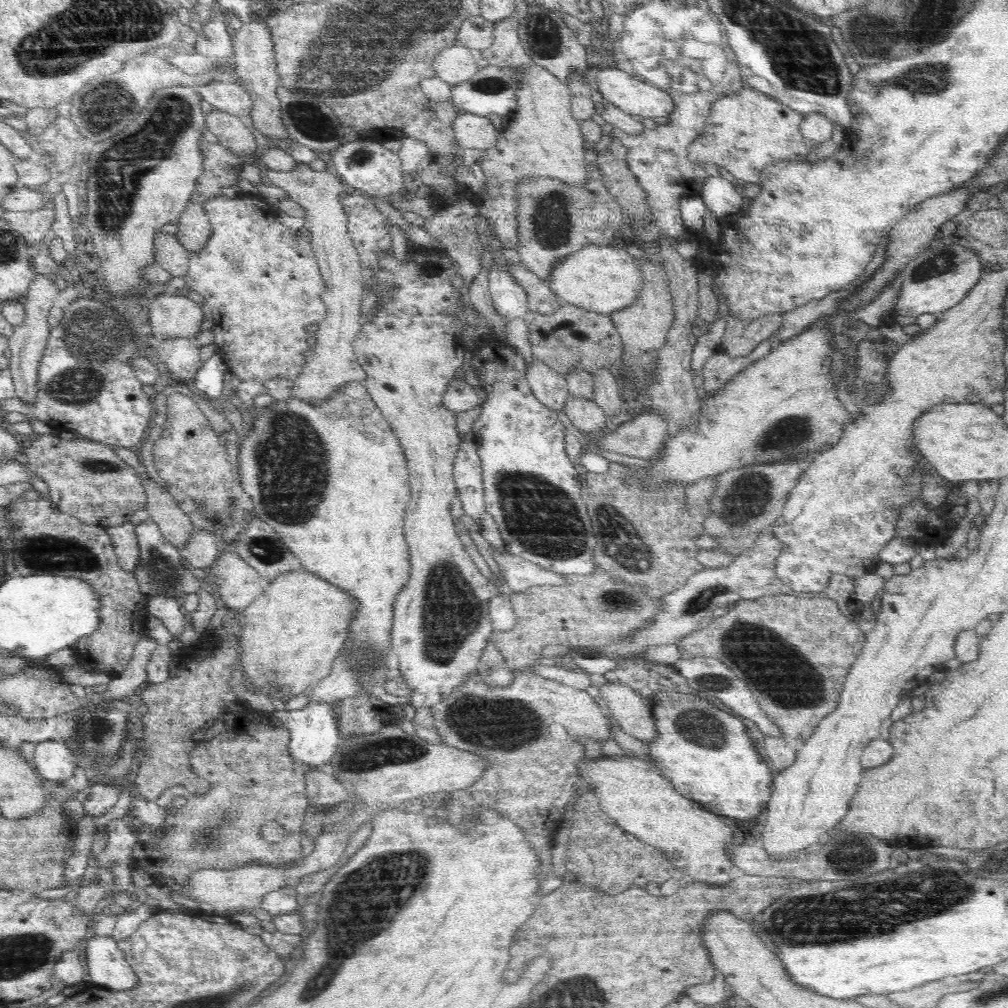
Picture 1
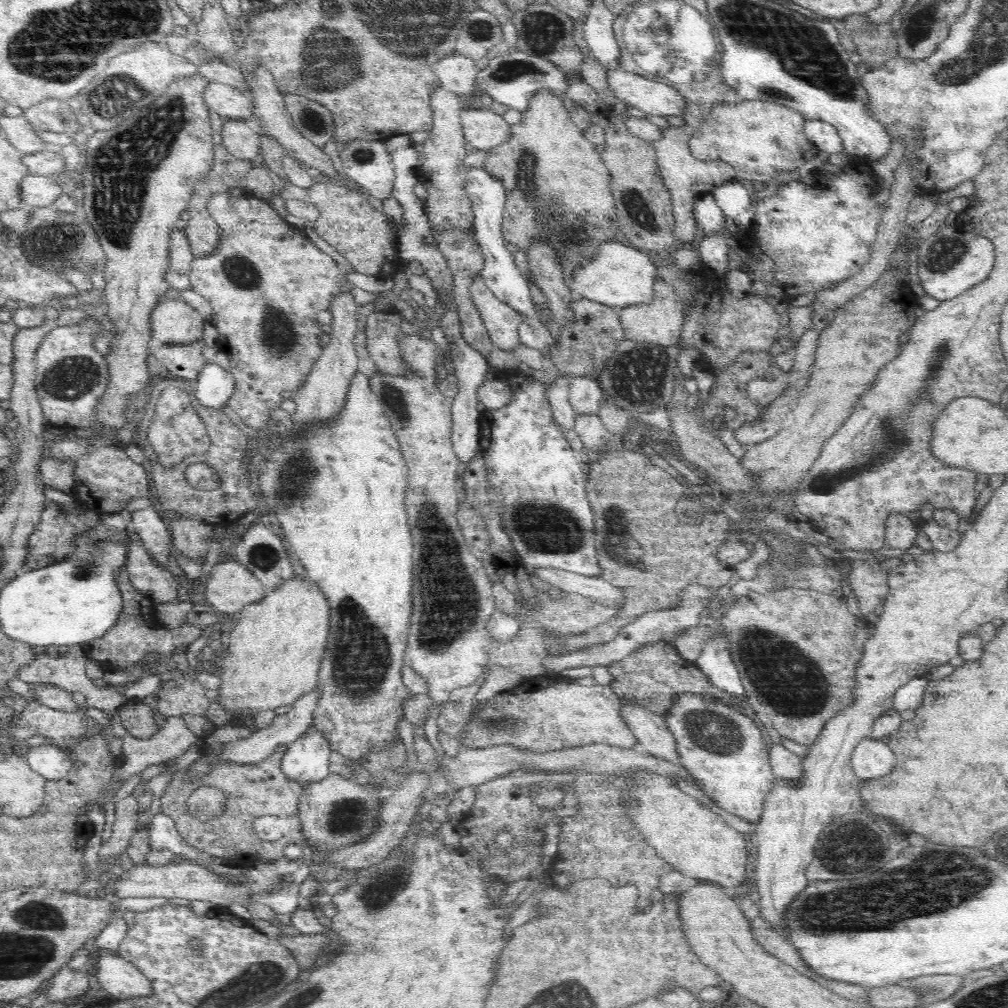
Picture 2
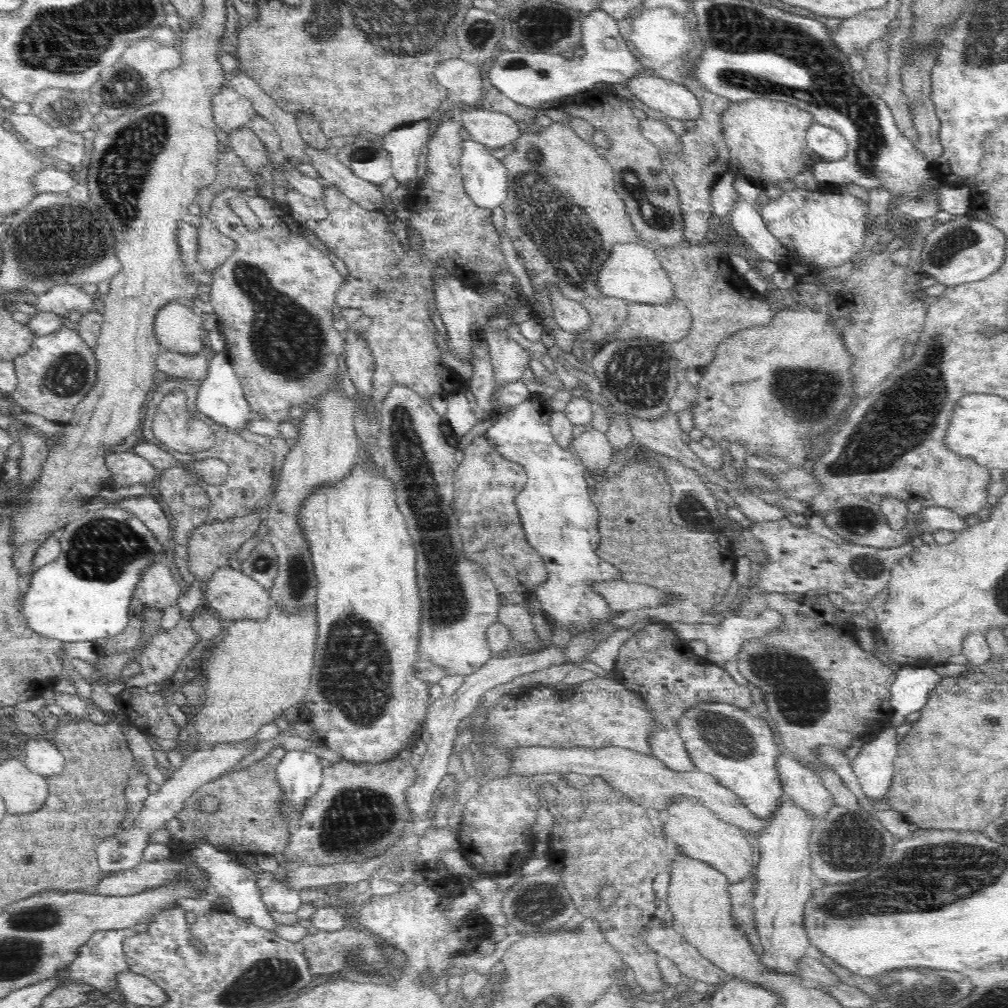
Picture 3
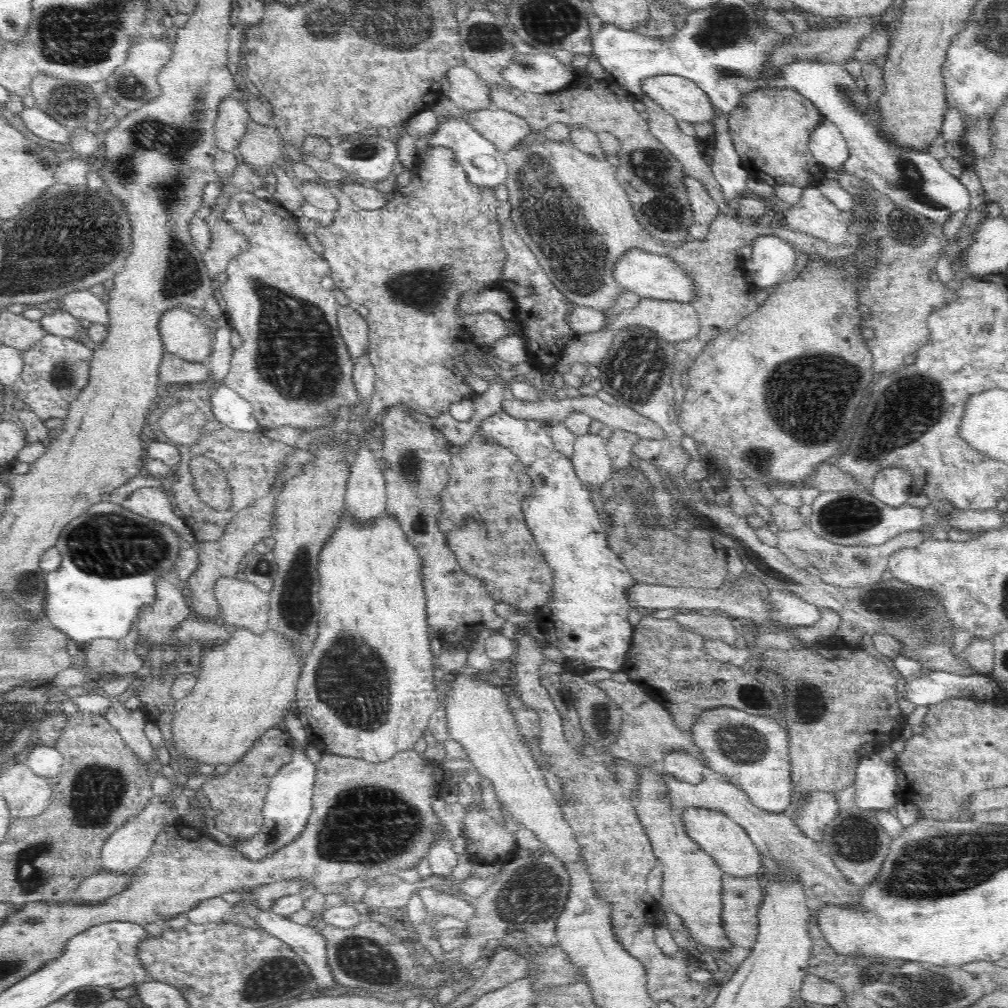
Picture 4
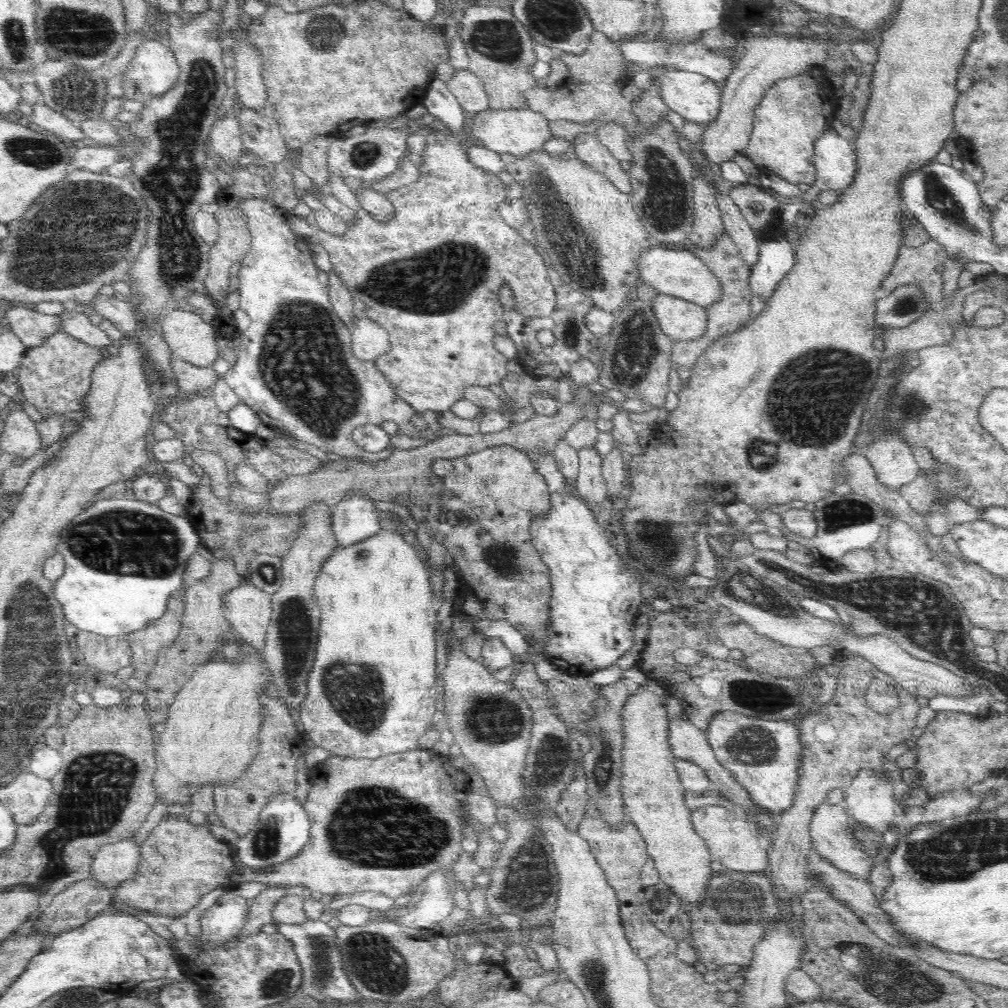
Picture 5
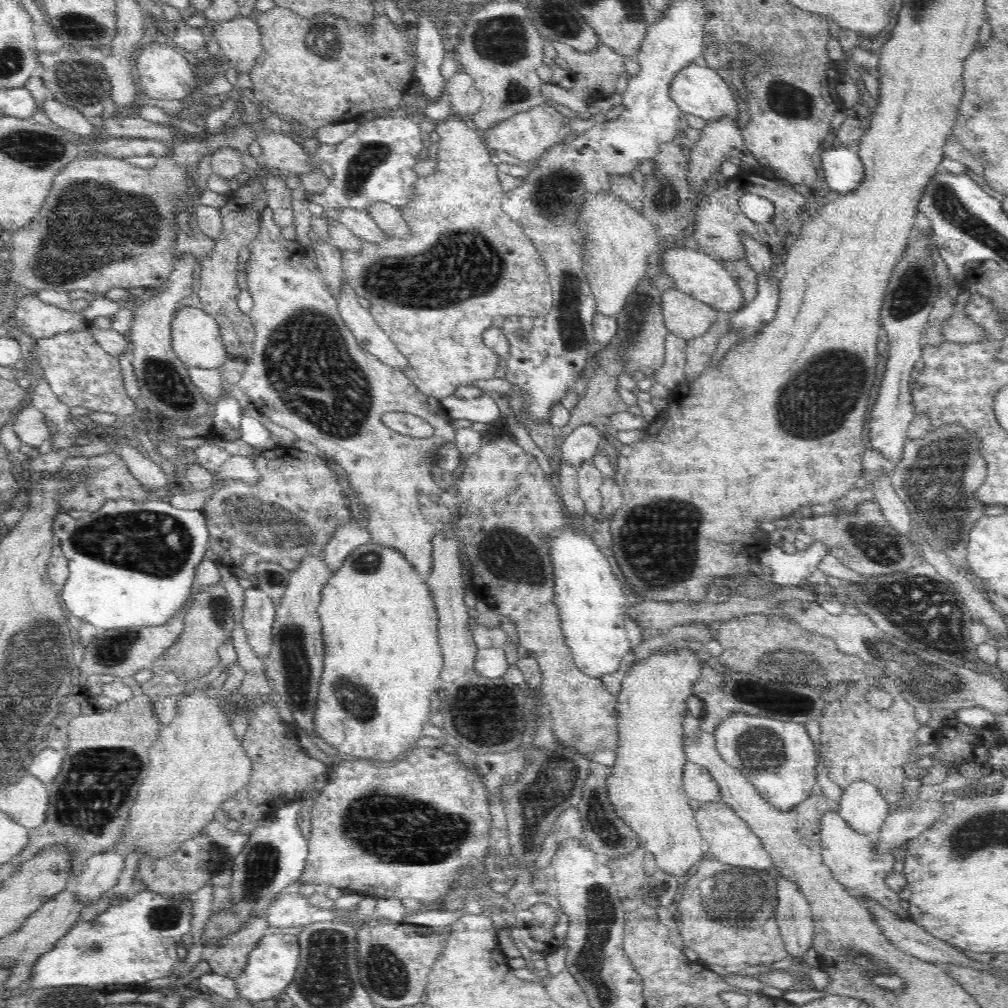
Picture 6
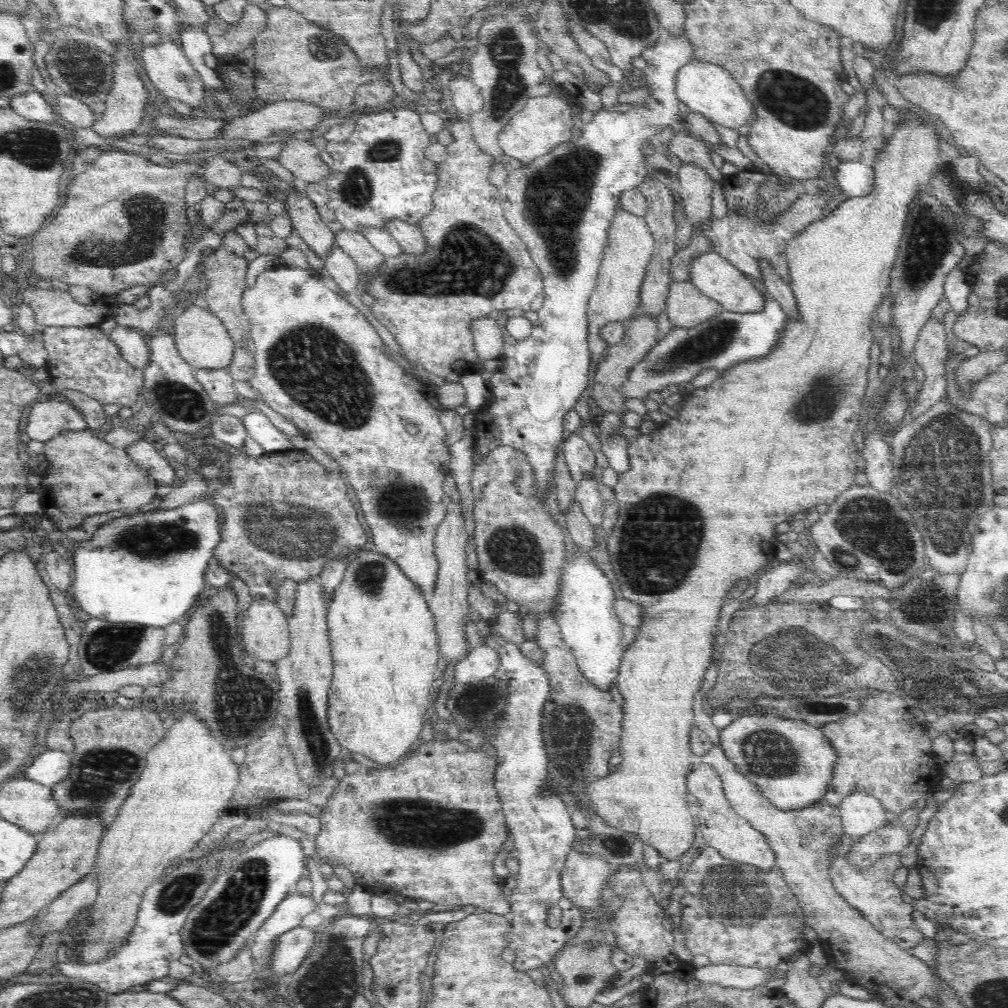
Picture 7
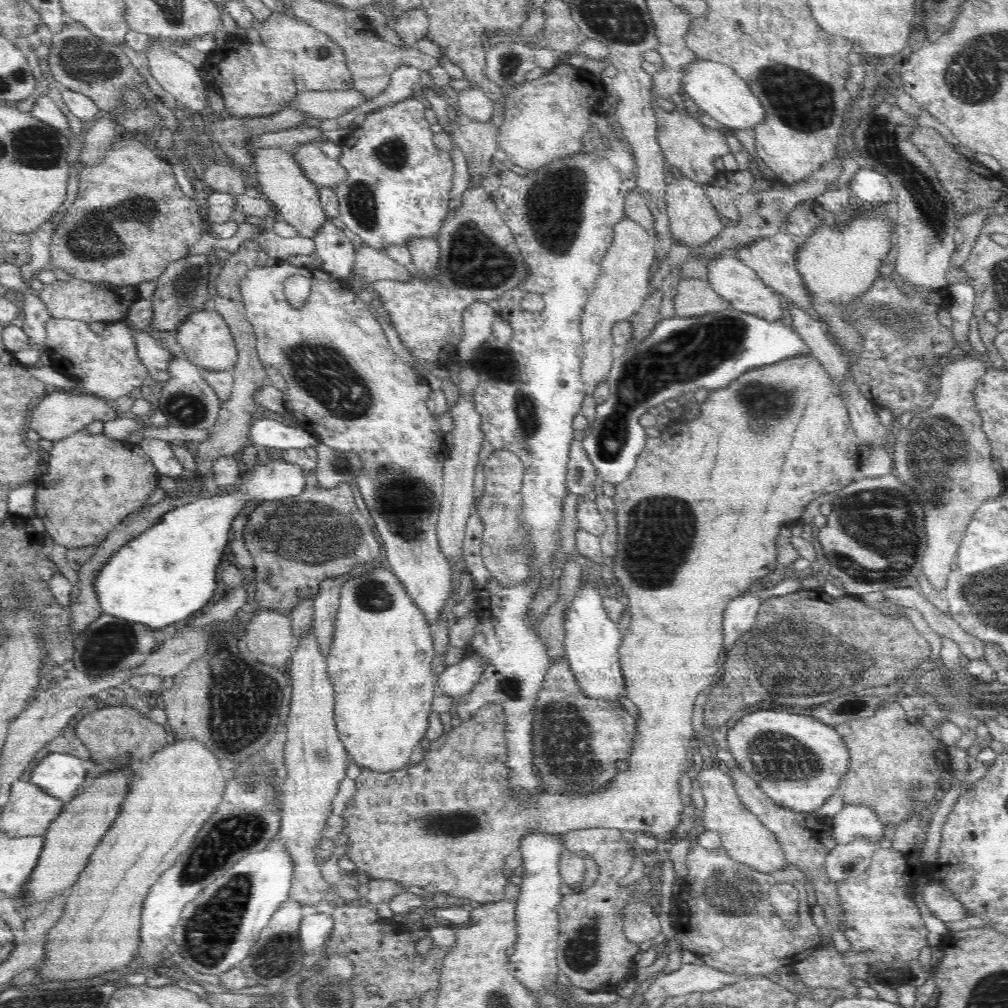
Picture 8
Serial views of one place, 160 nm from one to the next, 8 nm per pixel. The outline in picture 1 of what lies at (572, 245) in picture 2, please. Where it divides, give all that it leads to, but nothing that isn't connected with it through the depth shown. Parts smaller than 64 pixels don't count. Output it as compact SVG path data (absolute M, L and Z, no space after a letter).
M511 16L496 22L494 41L490 48L480 50L482 58L498 68L515 68L519 74L520 88L516 91L518 108L511 115L508 126L500 134L494 146L485 150L477 161L487 178L480 202L476 202L482 219L489 230L500 241L504 249L516 249L518 242L516 182L527 176L552 176L568 185L580 185L587 181L589 172L585 167L584 142L578 121L571 113L571 90L554 73L528 58L522 48L518 18Z

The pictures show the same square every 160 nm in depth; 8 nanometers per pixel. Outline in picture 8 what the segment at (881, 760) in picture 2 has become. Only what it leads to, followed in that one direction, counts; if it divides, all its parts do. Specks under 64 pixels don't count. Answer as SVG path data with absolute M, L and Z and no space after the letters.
M844 804L830 823L832 837L838 845L845 845L856 839L868 839L878 843L886 827L878 819L874 809L858 804Z

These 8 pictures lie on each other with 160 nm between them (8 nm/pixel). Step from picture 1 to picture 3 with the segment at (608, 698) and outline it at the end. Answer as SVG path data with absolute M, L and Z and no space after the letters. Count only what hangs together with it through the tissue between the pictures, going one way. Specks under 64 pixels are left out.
M656 728L650 734L649 745L651 756L664 761L664 764L672 770L680 772L696 770L677 729L666 731L662 728L659 731L659 728Z

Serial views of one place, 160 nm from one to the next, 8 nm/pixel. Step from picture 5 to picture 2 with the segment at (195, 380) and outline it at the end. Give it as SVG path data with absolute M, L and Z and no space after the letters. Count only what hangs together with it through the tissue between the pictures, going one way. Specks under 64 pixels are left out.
M193 343L154 344L152 354L160 362L165 373L192 382L197 379L202 367L207 363L201 347Z

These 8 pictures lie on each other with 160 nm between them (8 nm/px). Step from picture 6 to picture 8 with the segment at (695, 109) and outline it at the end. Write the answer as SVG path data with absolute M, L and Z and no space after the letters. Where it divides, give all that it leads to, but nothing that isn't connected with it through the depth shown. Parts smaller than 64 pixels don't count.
M700 59L685 66L681 82L684 82L685 94L692 102L706 113L706 117L711 117L722 126L733 130L755 128L766 117L762 103L754 96L749 84L731 66Z

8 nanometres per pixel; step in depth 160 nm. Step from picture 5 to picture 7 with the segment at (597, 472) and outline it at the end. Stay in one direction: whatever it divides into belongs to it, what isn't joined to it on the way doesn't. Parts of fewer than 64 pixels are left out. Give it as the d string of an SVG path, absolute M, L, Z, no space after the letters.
M592 473L586 474L577 483L575 494L575 500L579 502L590 525L599 531L603 520L603 502L599 494L601 485Z

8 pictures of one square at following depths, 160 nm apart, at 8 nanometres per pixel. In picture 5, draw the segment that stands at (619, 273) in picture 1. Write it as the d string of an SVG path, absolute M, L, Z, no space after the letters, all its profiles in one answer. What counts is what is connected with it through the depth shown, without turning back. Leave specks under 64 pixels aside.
M658 245L646 250L637 258L637 275L640 283L651 286L658 293L675 296L698 306L710 306L722 298L722 287L718 278L701 260L690 253L688 248L669 250Z

